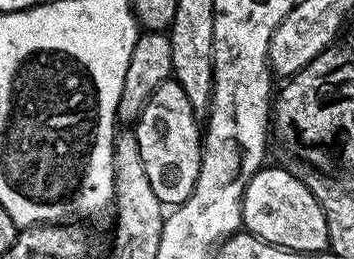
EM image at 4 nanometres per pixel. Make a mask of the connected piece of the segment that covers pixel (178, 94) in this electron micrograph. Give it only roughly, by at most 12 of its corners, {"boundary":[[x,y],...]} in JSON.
{"boundary":[[167,81],[132,130],[163,205],[196,185],[204,138],[192,101]]}

